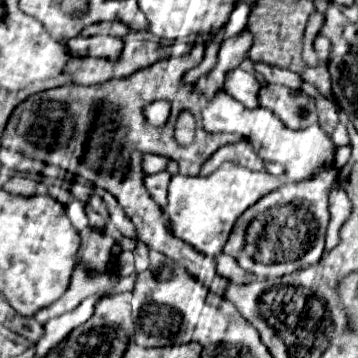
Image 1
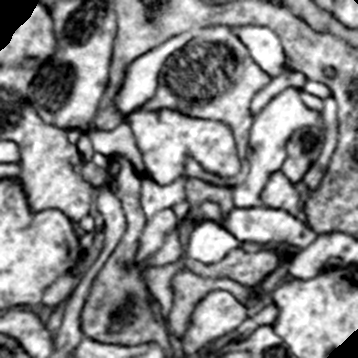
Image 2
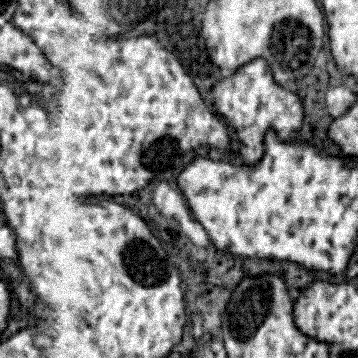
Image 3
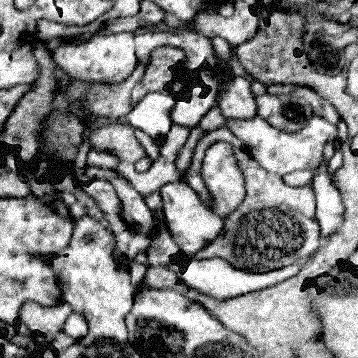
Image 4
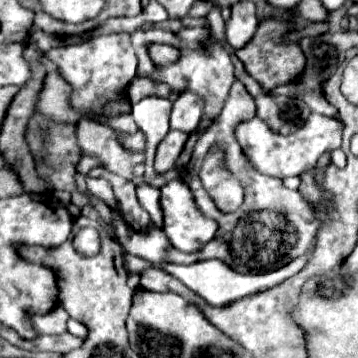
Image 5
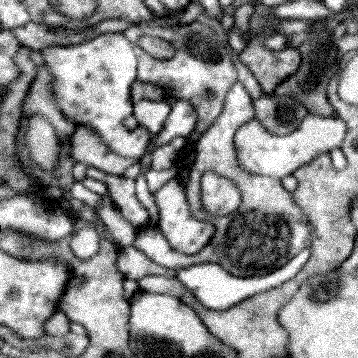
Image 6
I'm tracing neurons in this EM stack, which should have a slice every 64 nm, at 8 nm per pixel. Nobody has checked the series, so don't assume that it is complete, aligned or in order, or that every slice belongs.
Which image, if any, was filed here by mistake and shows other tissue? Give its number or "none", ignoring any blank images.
3

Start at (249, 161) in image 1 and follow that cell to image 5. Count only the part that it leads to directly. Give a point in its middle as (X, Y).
(275, 225)

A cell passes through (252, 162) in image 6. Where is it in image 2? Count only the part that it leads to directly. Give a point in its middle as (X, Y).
(272, 127)

